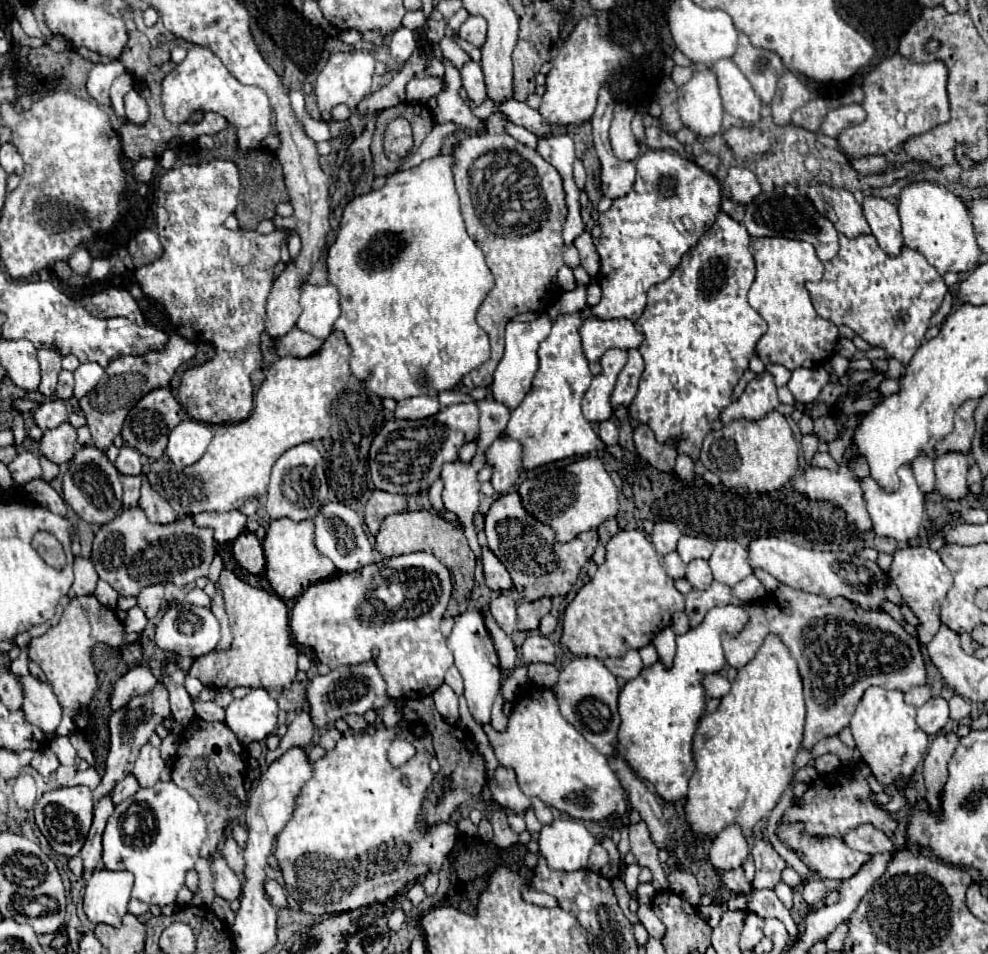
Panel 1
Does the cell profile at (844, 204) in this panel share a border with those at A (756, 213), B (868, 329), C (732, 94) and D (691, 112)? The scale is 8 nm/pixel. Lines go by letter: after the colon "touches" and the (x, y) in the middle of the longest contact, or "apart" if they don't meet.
A: touches (821, 213)
B: touches (854, 237)
C: apart
D: apart

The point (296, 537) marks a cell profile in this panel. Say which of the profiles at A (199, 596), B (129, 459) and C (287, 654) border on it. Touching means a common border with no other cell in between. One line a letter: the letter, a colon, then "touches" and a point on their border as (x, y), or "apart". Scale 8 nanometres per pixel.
A: apart
B: apart
C: touches (278, 596)

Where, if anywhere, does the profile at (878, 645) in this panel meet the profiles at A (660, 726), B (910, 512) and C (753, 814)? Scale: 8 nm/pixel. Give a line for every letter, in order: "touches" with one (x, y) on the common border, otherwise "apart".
A: touches (726, 634)
B: apart
C: touches (798, 673)

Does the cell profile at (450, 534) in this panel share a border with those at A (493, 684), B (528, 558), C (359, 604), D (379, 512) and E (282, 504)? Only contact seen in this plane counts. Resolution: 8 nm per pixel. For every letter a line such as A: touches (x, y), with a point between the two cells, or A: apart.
A: touches (461, 613)
B: apart
C: touches (439, 560)
D: touches (384, 518)
E: apart

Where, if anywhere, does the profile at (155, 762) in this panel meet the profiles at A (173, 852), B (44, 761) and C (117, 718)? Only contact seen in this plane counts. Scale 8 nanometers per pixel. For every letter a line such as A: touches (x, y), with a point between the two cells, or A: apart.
A: touches (149, 786)
B: apart
C: touches (137, 756)

